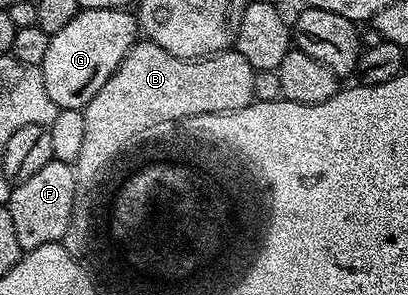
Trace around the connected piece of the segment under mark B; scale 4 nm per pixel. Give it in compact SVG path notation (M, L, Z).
M142 46L132 47L124 63L97 89L93 101L82 107L85 134L81 140L81 153L74 161L76 176L95 175L111 152L123 140L140 128L194 112L196 115L224 115L240 111L256 102L253 81L255 73L249 61L234 49L220 51L205 59L178 59L165 49L152 46L151 55L143 55Z

